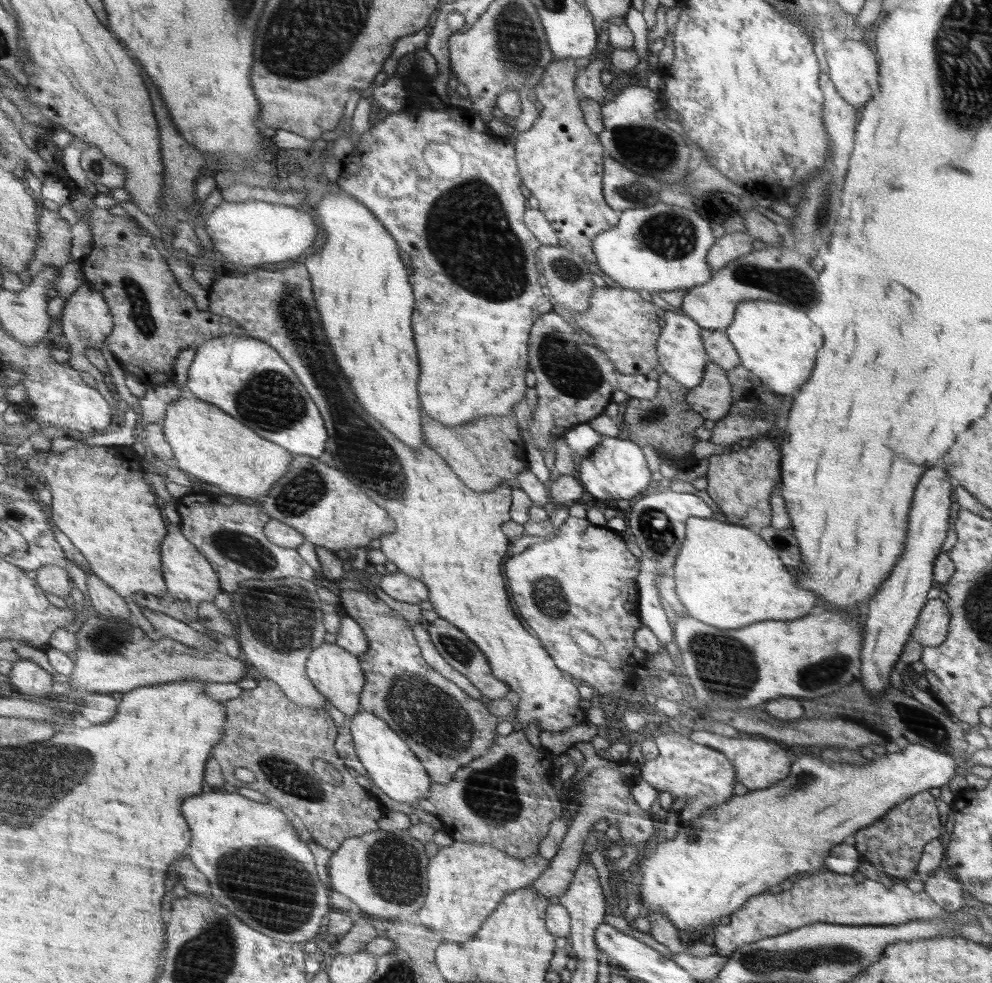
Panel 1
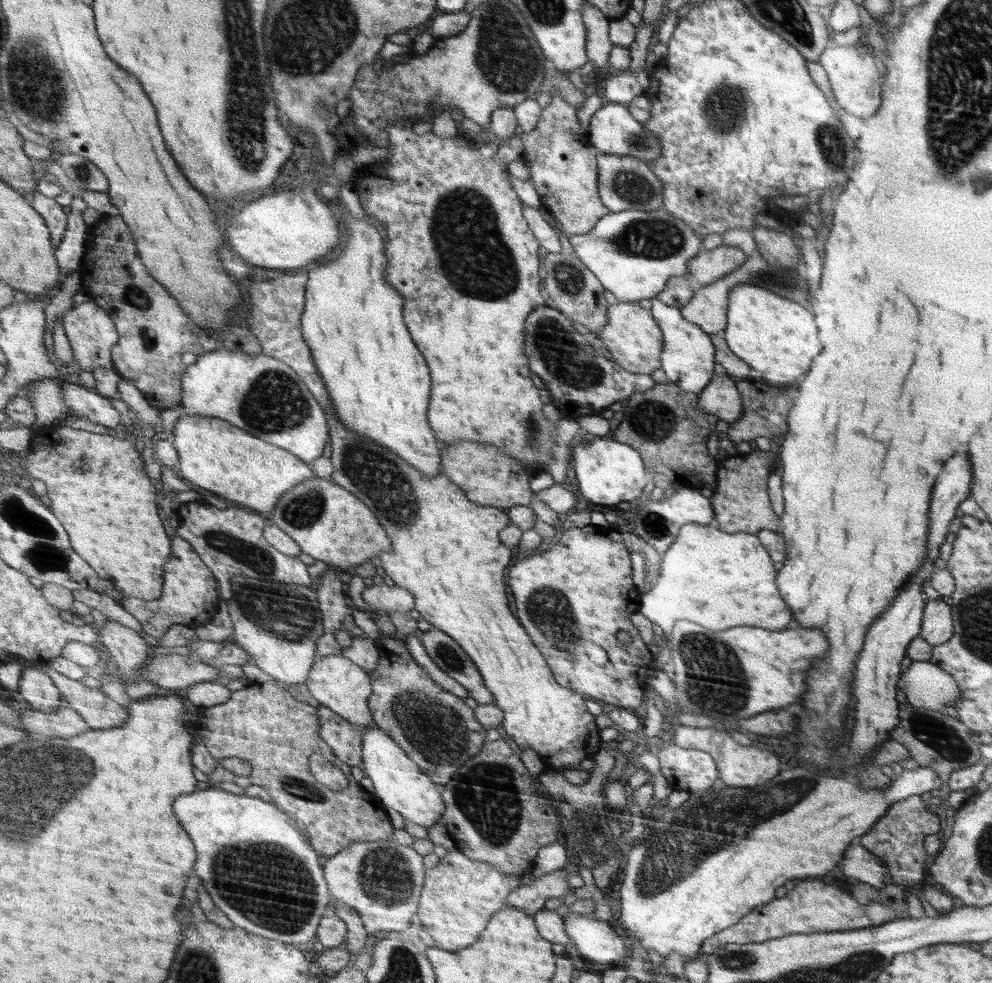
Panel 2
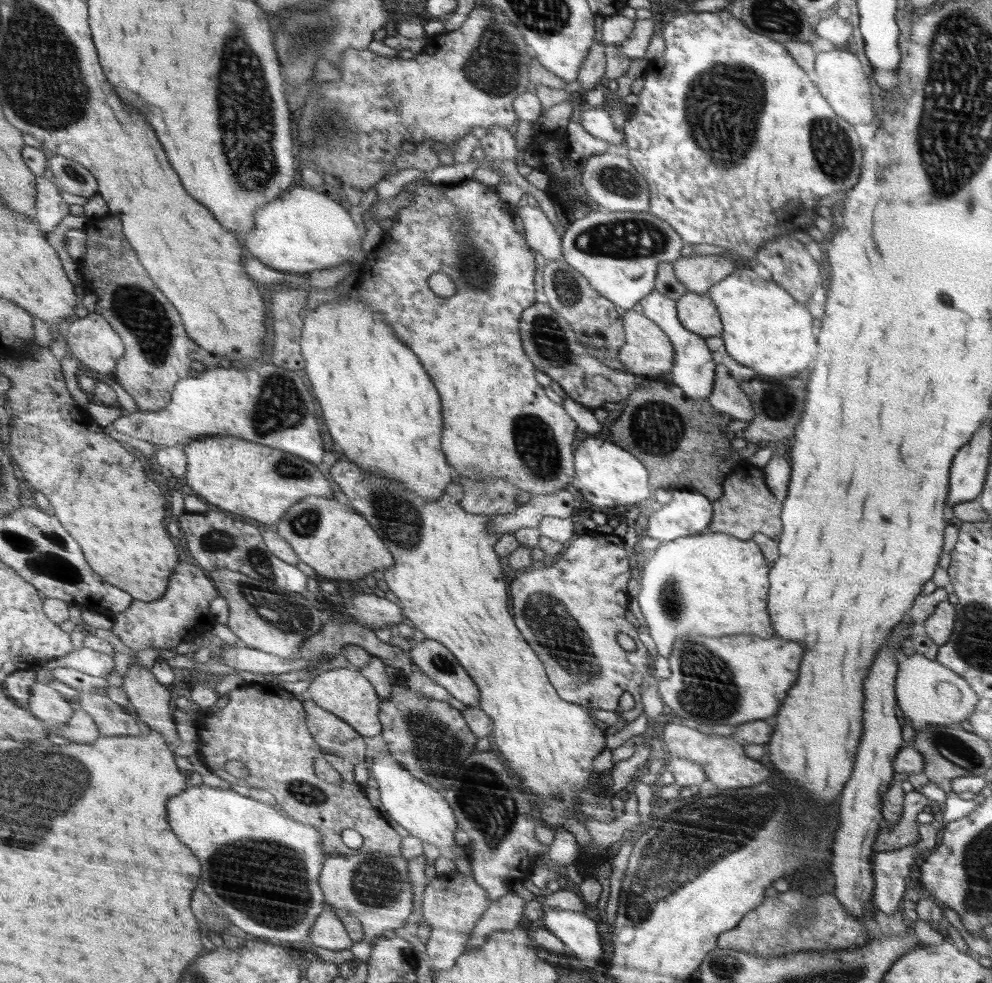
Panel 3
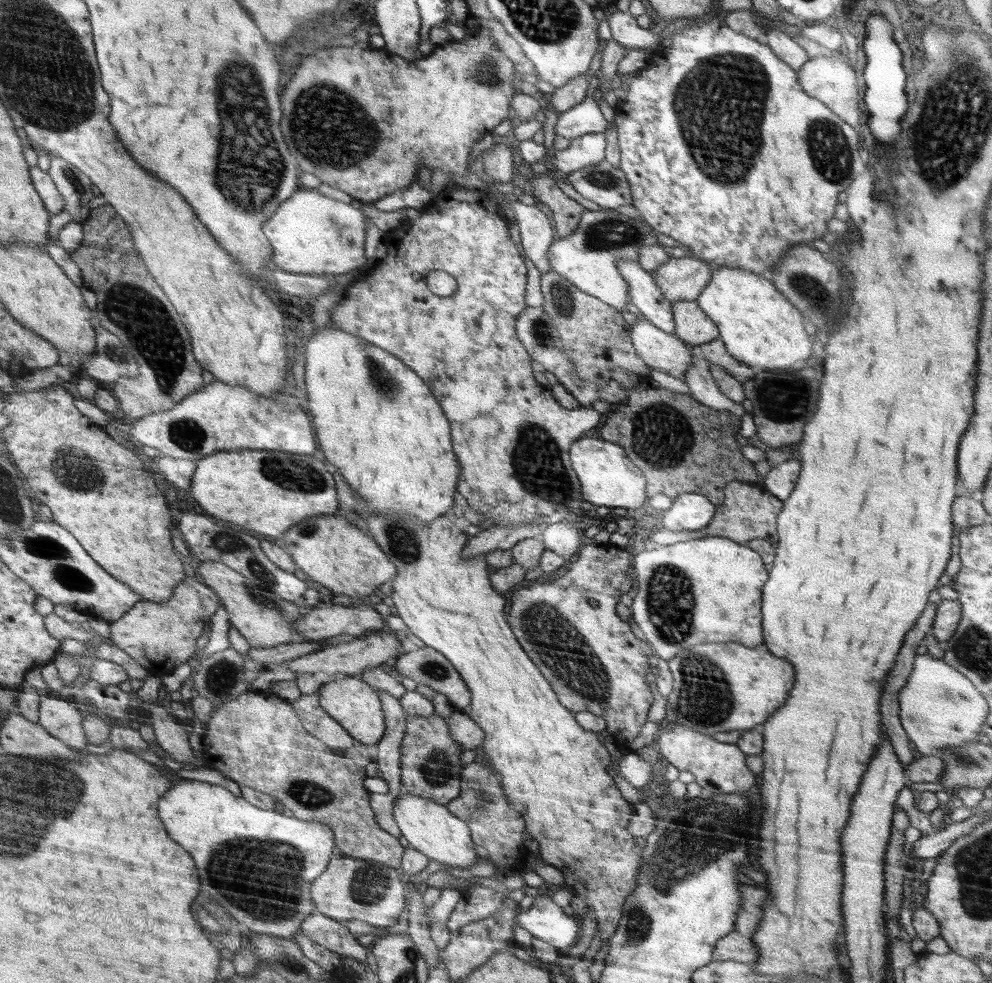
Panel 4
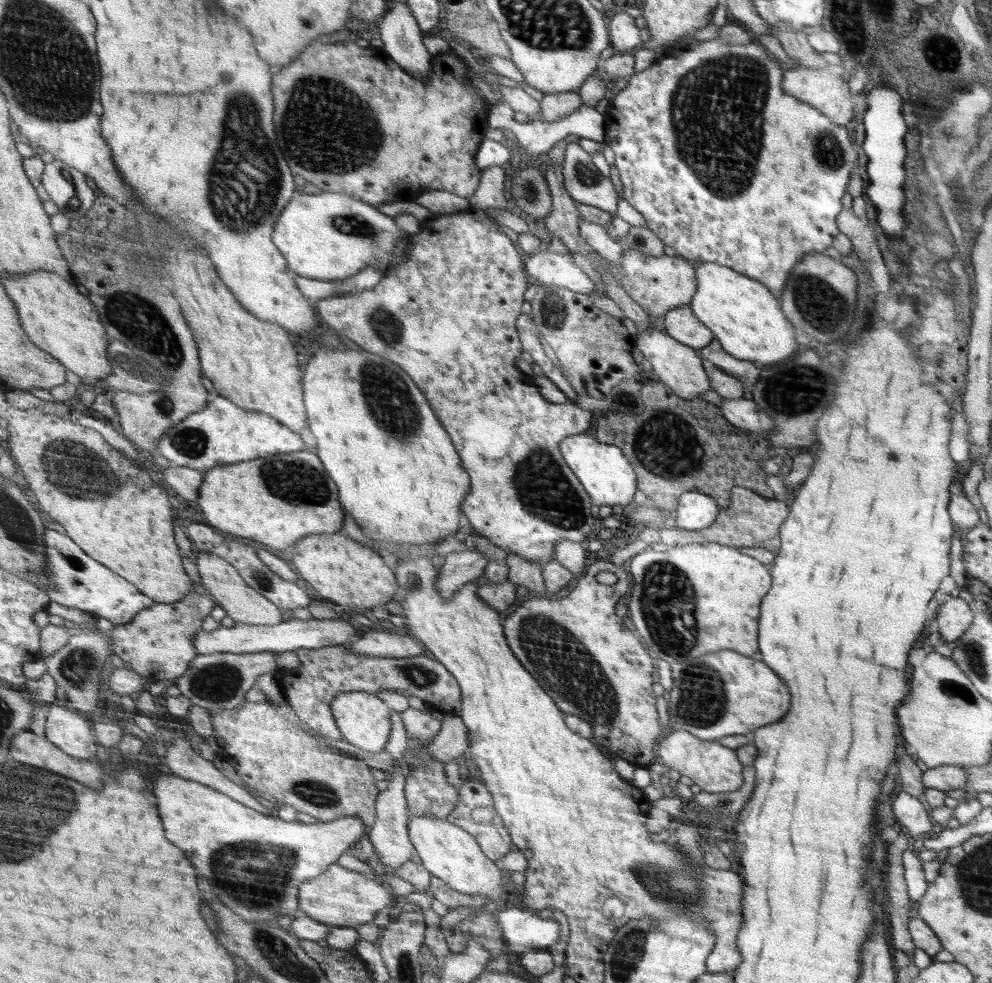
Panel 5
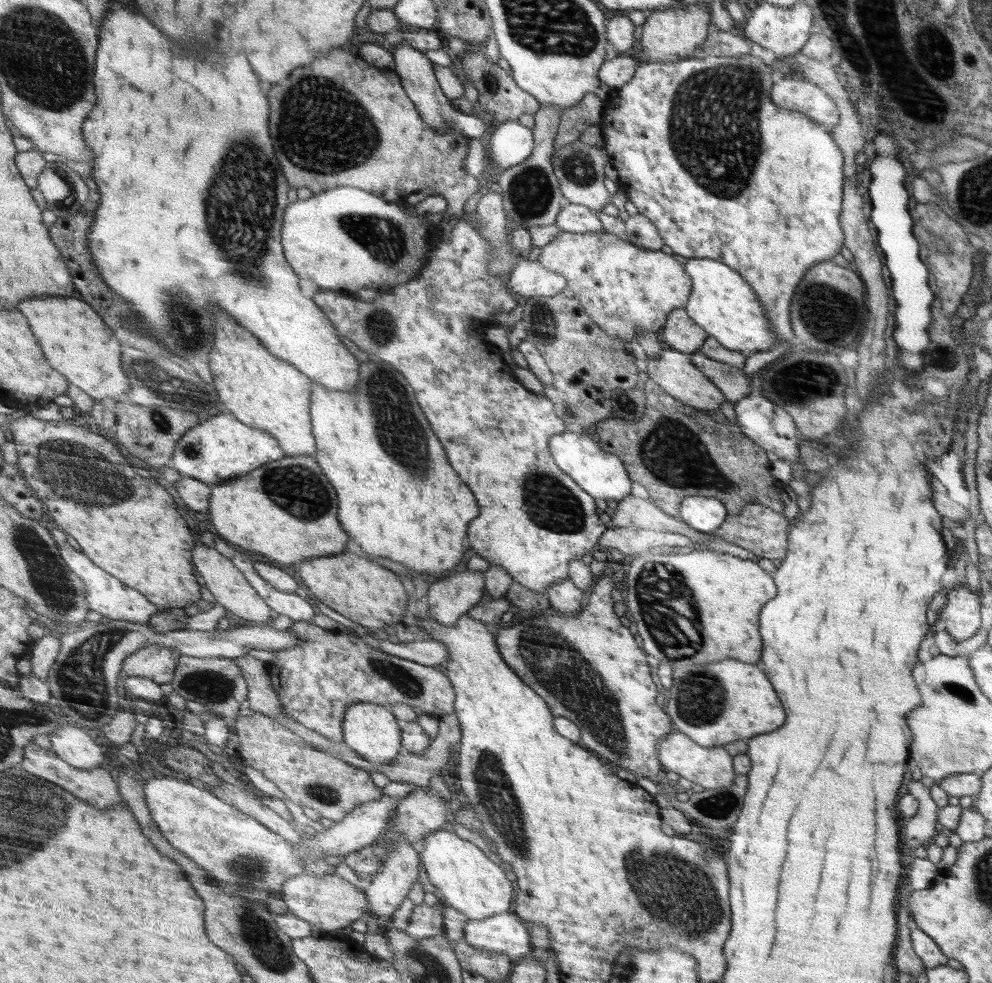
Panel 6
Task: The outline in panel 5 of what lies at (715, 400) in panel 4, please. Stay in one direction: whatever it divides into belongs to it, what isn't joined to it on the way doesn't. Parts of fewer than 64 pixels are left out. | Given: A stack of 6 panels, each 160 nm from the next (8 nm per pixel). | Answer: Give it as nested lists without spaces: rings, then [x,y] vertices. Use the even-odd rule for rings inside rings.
[[[744,397],[740,399],[722,398],[720,409],[723,417],[731,424],[742,430],[755,432],[757,435],[767,437],[776,425],[776,422],[768,414],[758,410],[756,403]]]

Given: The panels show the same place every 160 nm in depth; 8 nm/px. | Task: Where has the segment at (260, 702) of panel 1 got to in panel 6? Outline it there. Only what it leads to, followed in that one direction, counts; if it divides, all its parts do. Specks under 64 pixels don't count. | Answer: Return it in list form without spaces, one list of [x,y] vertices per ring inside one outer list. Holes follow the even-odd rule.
[[[256,711],[243,713],[236,721],[236,734],[241,744],[238,754],[242,760],[274,782],[286,795],[285,800],[308,806],[321,818],[335,822],[342,820],[356,807],[379,799],[382,794],[372,784],[368,771],[316,749],[266,714]]]

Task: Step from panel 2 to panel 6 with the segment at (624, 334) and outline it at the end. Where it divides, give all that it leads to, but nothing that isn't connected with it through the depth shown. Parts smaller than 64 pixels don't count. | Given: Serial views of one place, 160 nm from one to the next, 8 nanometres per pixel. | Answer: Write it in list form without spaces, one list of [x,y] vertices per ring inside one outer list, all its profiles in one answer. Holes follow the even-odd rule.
[[[663,345],[660,357],[652,360],[648,357],[647,373],[650,380],[656,382],[663,389],[663,392],[674,396],[677,400],[682,400],[684,404],[689,404],[692,408],[698,408],[702,412],[714,413],[720,410],[720,404],[727,400],[708,377],[704,375],[696,365],[690,361],[690,354],[680,352],[672,347]]]

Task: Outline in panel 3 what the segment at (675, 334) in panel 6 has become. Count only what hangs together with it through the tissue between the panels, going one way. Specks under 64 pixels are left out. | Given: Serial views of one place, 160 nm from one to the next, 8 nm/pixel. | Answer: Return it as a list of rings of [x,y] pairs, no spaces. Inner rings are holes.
[[[687,292],[682,295],[677,300],[676,318],[686,330],[702,338],[723,334],[722,317],[708,292],[704,294]]]

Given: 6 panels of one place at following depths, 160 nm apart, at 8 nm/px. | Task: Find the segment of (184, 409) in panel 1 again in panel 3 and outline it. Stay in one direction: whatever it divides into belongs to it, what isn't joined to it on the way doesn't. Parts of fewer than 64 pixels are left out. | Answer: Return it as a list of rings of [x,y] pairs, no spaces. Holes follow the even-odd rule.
[[[203,436],[183,448],[188,456],[187,484],[210,507],[263,525],[278,524],[284,513],[307,496],[333,498],[328,480],[300,456],[244,440],[239,436]]]

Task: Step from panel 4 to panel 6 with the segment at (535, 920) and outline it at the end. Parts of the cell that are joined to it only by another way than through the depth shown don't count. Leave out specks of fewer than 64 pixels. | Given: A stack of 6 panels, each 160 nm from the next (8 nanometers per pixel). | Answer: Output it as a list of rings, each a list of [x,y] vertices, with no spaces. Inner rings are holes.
[[[514,912],[495,914],[484,920],[467,921],[463,938],[474,948],[506,954],[515,962],[529,954],[531,927],[522,923]]]

